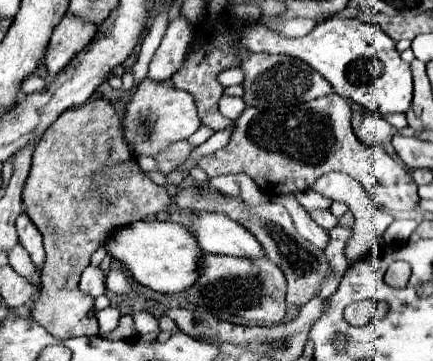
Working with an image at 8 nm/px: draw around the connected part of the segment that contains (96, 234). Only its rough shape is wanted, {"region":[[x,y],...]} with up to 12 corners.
{"region":[[107,99],[35,145],[23,205],[47,253],[31,309],[97,335],[79,277],[115,229],[171,205]]}

